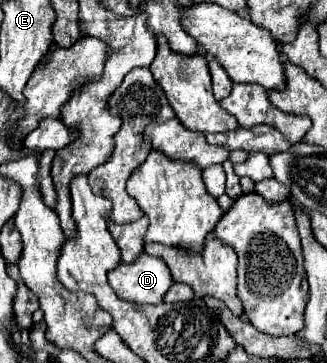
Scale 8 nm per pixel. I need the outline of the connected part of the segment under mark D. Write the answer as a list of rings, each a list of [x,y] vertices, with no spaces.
[[[142,254],[134,264],[120,264],[108,272],[114,292],[134,304],[160,304],[162,296],[174,284],[162,258]]]

